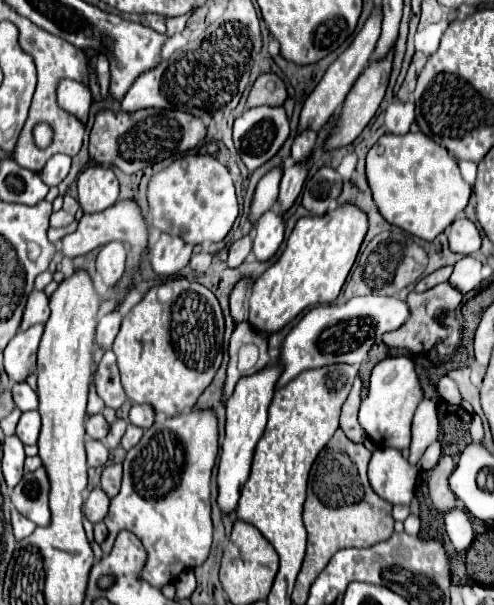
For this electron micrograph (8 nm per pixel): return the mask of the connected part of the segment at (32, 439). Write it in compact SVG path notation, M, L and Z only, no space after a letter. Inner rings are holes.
M30 410L30 412L22 414L18 428L16 428L16 436L22 440L22 444L36 444L38 442L40 424L42 422L40 422L38 410Z

